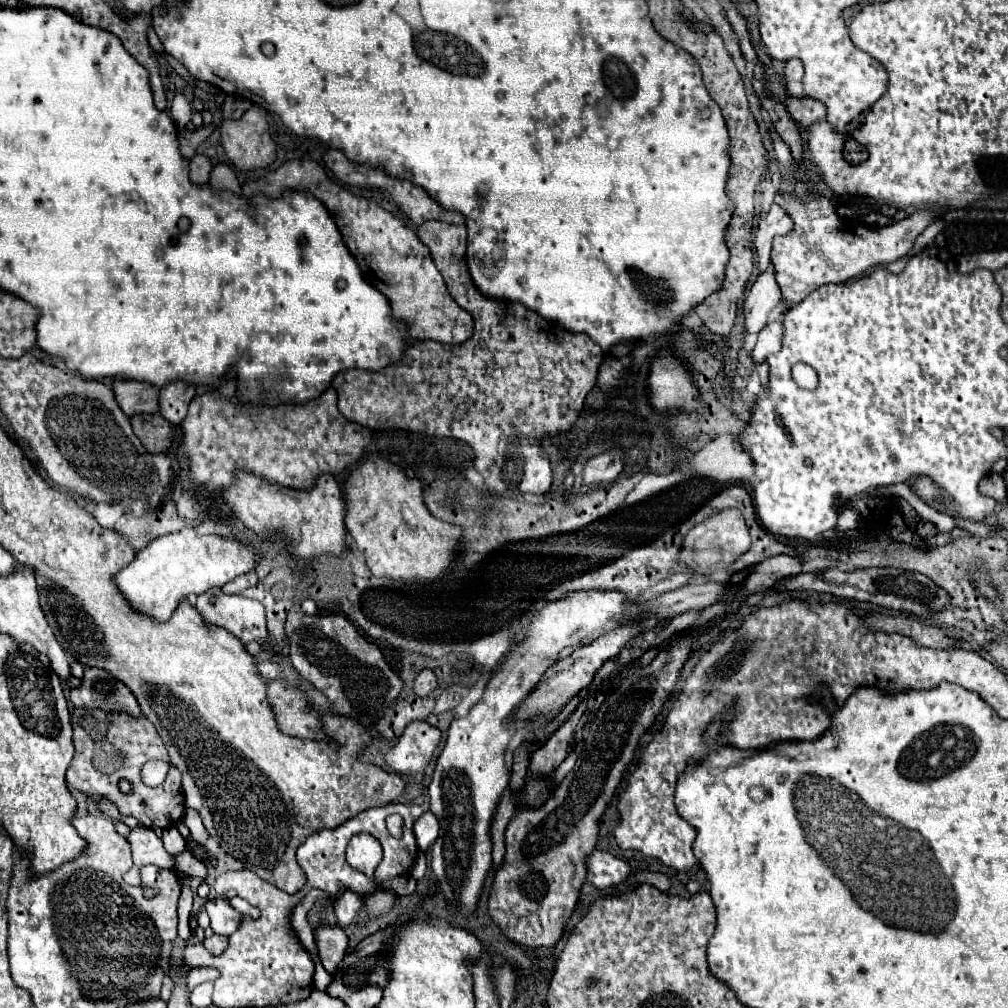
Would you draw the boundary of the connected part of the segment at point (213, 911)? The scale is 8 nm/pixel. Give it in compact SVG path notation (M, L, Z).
M213 898L213 900L207 900L205 904L205 910L211 918L211 928L215 934L221 934L221 936L231 936L239 924L241 924L241 914L229 904L227 898Z

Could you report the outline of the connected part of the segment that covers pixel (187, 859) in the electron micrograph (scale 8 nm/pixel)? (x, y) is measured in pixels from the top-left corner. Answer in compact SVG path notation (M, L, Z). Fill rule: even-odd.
M189 850L173 856L173 860L175 860L175 868L177 868L181 874L191 876L191 878L199 878L199 880L205 880L207 868L205 868Z

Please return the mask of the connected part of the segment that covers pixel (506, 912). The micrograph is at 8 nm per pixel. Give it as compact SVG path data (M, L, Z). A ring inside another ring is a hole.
M677 640L669 646L667 658L655 658L645 668L629 670L627 676L621 678L619 688L615 688L607 696L607 700L601 704L597 716L591 720L591 726L589 724L585 726L583 752L577 758L575 768L563 778L563 782L553 792L555 796L551 796L543 806L539 806L535 810L521 810L509 822L507 832L505 832L505 844L507 844L507 852L503 858L505 864L501 868L497 868L495 880L491 886L491 894L489 894L489 914L495 920L495 924L499 924L501 932L509 940L523 944L523 946L537 948L537 946L553 946L563 936L565 922L569 920L569 916L575 910L581 884L585 882L585 876L587 876L585 856L591 854L591 850L595 850L595 842L597 842L597 834L599 834L599 818L605 812L607 802L615 794L615 790L621 782L623 770L627 768L627 764L633 758L637 740L645 734L645 730L649 730L653 726L657 712L669 698L669 694L683 670L683 664L687 662L689 656L691 656L691 648L685 646L681 640ZM573 860L579 860L577 890L575 890Z

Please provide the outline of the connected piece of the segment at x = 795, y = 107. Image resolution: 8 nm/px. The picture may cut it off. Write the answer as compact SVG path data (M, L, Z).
M787 98L787 108L789 108L793 120L797 120L803 128L807 128L809 122L815 122L827 114L827 110L823 110L823 104L811 100L811 98L803 98L803 100Z

